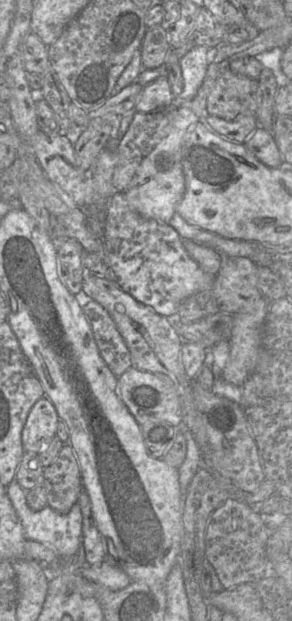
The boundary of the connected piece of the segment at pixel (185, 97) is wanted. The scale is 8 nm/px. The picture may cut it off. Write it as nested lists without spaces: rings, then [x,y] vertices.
[[[197,46],[180,58],[183,90],[175,104],[188,102],[194,98],[216,53],[216,47]]]

